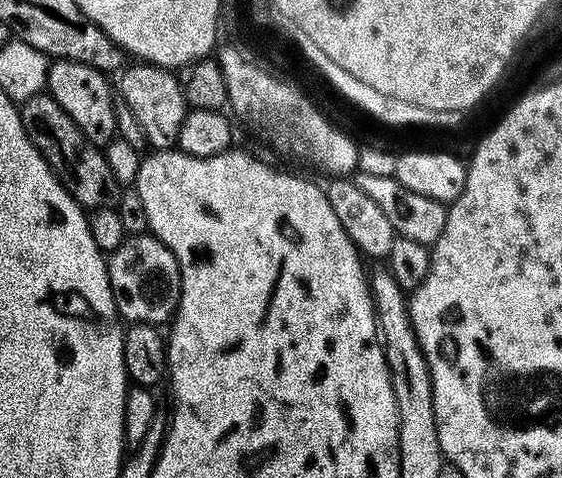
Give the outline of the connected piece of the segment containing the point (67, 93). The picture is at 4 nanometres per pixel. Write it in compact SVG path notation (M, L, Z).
M55 59L47 74L45 88L46 94L51 95L53 101L57 101L57 105L61 105L61 109L65 109L65 113L69 113L69 117L73 117L73 125L77 125L77 129L81 129L81 133L85 133L87 140L101 149L107 148L117 137L117 117L114 116L114 101L117 97L113 92L112 80L110 83L107 79L110 78L104 72L91 68L89 64L81 64L69 59Z

